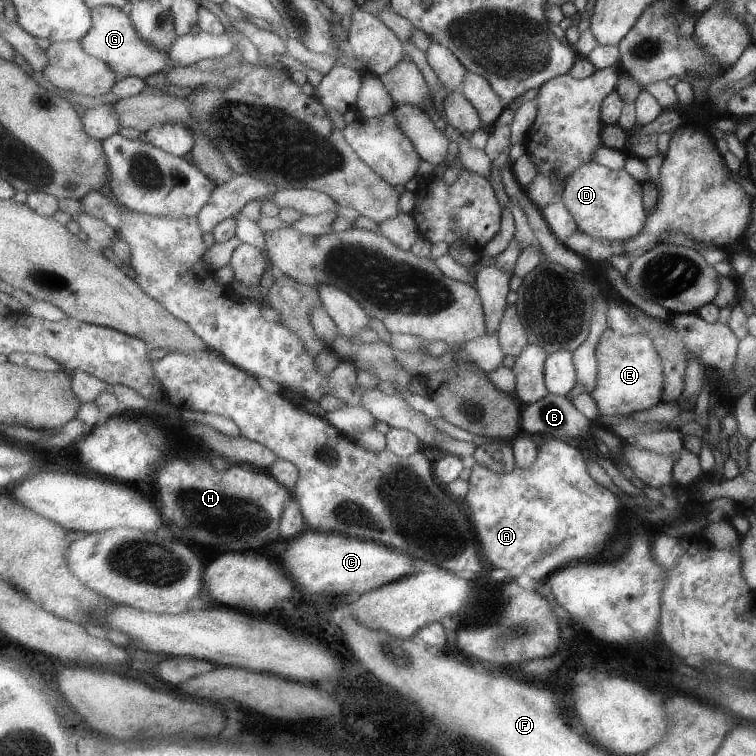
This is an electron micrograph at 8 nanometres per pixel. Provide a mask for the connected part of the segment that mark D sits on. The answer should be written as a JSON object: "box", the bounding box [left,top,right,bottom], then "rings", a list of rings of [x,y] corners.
{"box":[560,161,646,242],"rings":[[[591,161],[569,174],[560,200],[574,218],[576,227],[594,239],[624,242],[636,237],[646,221],[641,186],[625,169],[613,170]]]}

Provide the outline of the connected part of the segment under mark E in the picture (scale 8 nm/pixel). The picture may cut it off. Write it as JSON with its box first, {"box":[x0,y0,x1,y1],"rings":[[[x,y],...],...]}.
{"box":[590,328,663,416],"rings":[[[606,328],[596,344],[596,389],[590,395],[599,409],[600,416],[625,414],[626,416],[663,402],[663,371],[651,339],[643,332],[623,335]]]}

